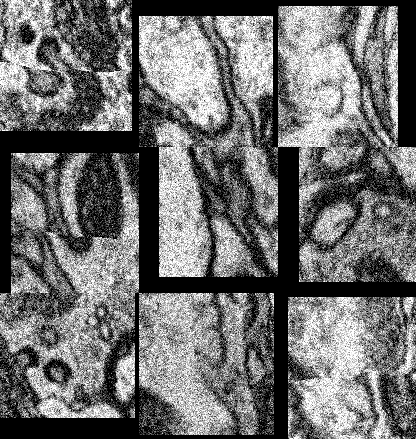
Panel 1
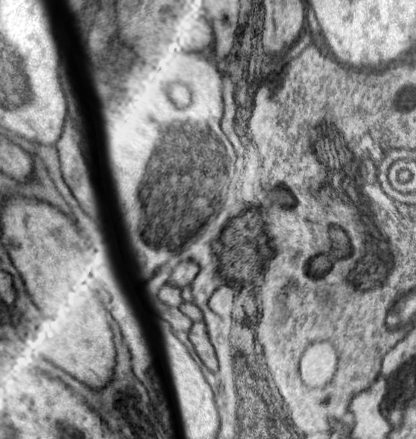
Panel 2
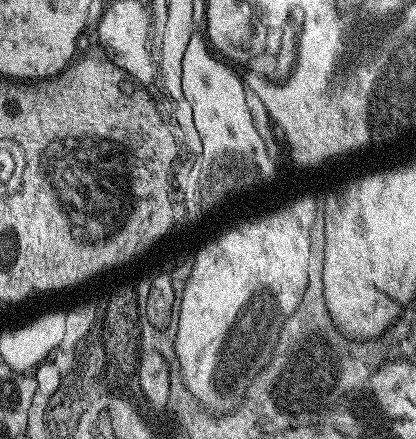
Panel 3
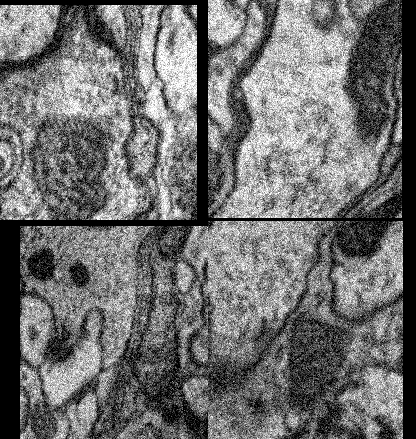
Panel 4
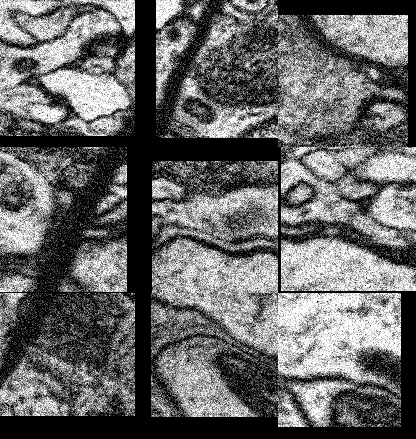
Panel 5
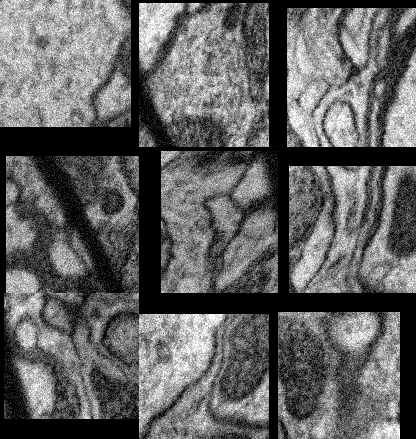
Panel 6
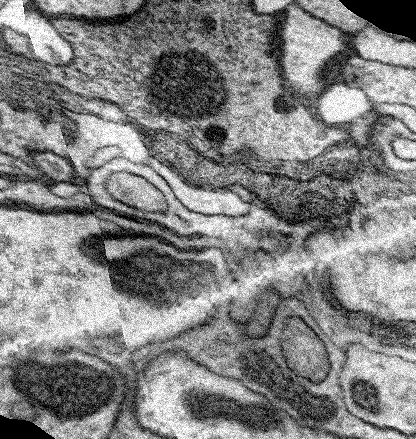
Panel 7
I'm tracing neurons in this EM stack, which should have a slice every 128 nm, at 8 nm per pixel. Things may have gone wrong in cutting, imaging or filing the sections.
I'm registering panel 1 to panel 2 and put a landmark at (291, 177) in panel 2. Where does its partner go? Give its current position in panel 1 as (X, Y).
(31, 13)

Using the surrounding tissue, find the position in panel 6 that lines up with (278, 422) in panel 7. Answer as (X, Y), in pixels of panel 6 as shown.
(324, 370)

